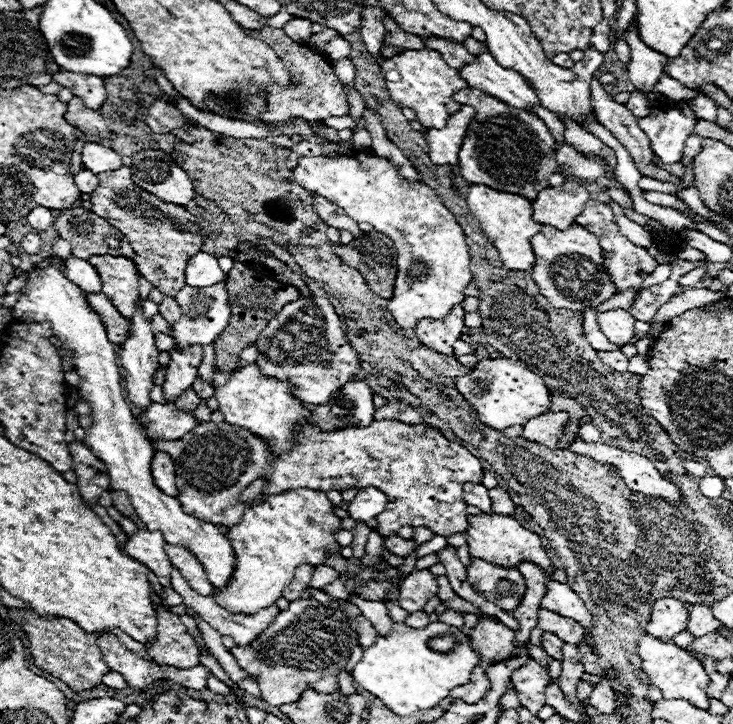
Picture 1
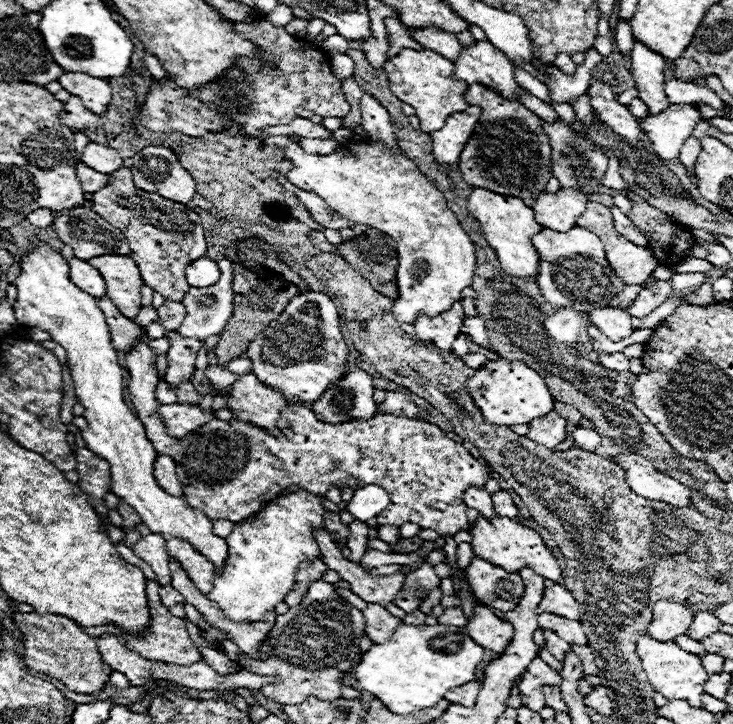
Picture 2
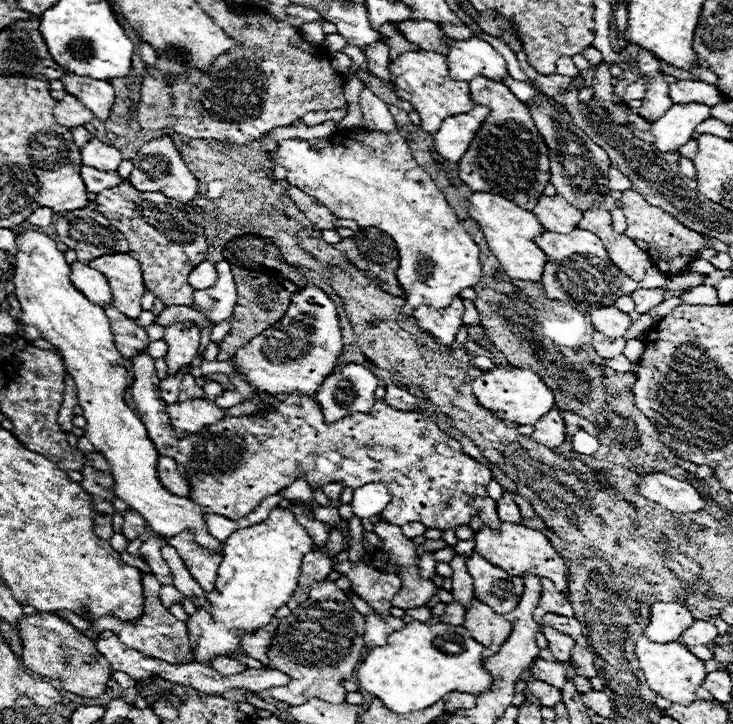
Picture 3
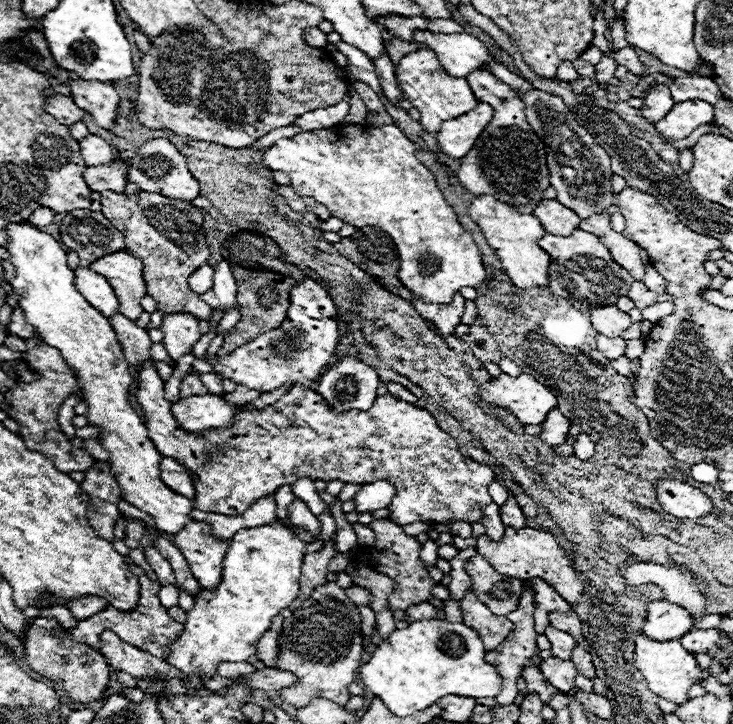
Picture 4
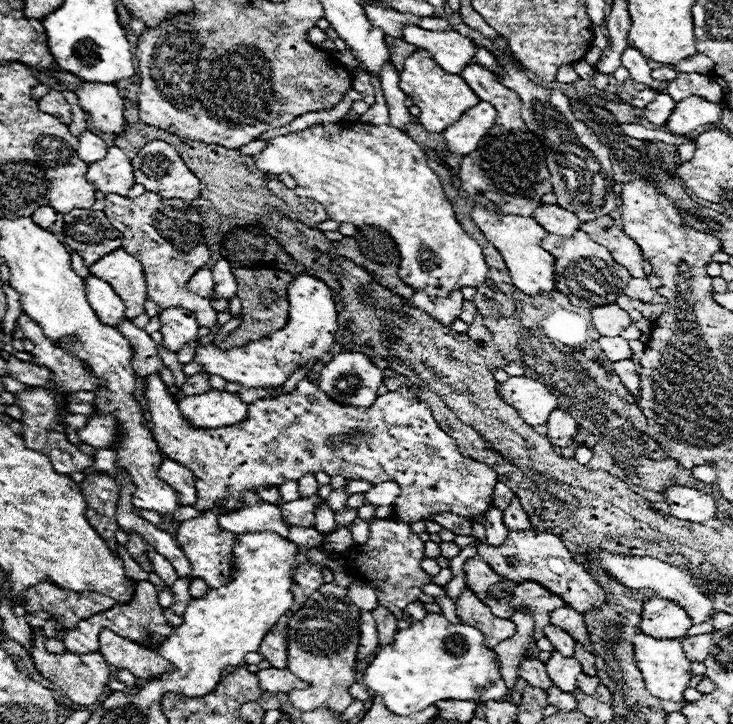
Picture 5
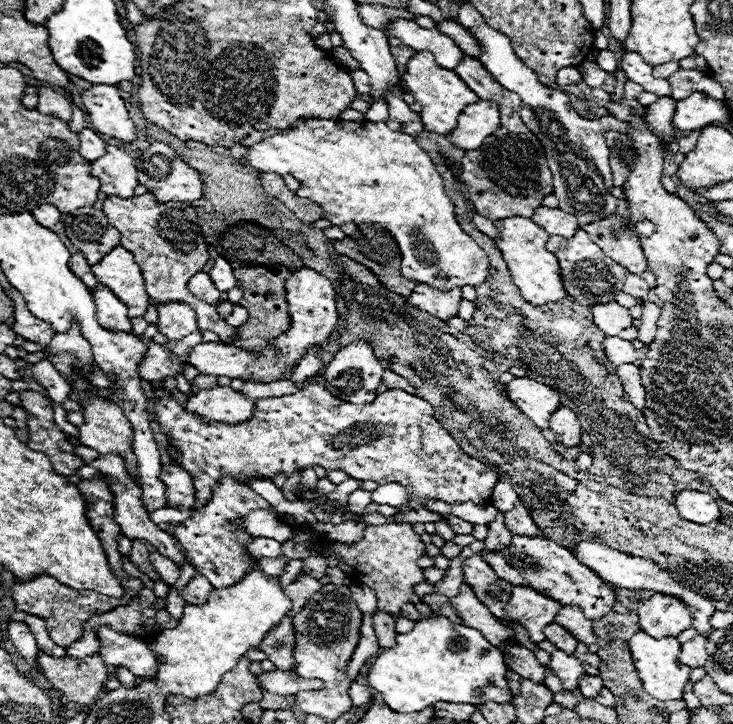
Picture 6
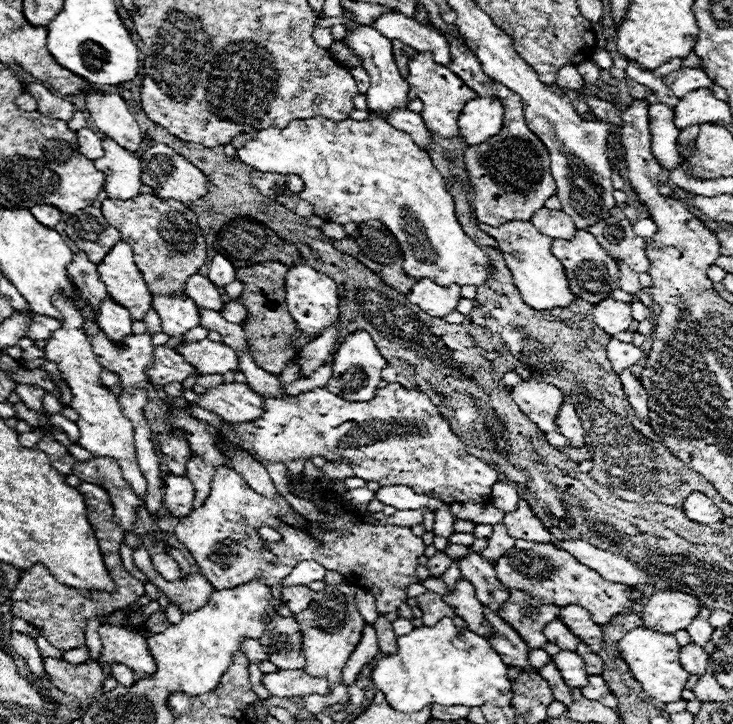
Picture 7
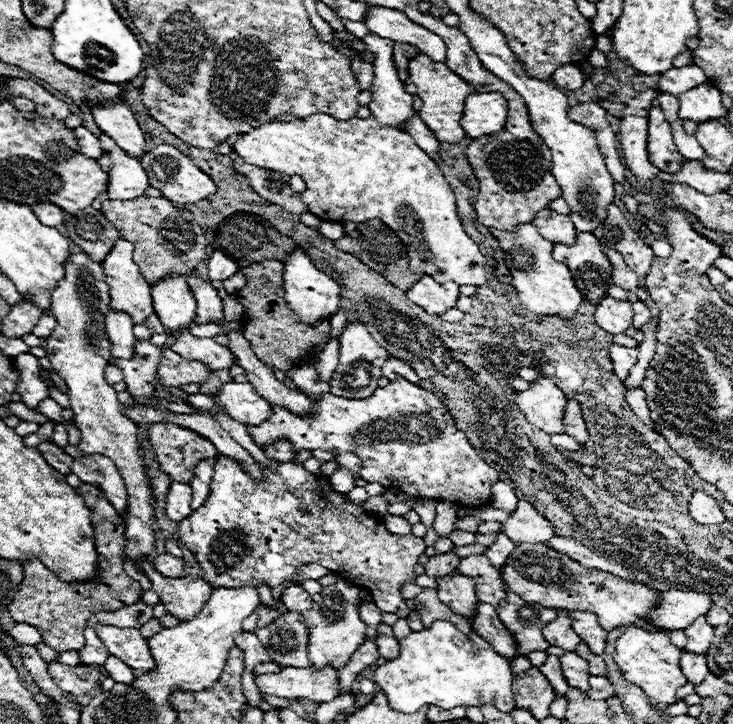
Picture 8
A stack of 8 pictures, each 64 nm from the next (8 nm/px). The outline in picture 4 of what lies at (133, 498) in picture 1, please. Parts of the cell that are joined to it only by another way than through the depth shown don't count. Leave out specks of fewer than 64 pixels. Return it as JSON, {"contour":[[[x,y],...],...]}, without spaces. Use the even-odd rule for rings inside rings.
{"contour":[[[28,220],[8,224],[6,232],[10,236],[10,244],[6,248],[10,252],[10,262],[16,268],[16,276],[10,280],[10,286],[20,298],[18,304],[26,322],[38,330],[46,344],[58,348],[62,356],[66,356],[66,364],[70,364],[70,370],[78,376],[82,400],[88,406],[88,424],[102,428],[98,444],[110,452],[110,466],[122,490],[122,498],[138,510],[150,514],[158,532],[176,534],[184,528],[184,524],[194,520],[190,516],[194,504],[192,500],[172,492],[160,480],[158,466],[162,454],[152,444],[144,420],[128,402],[132,376],[124,360],[122,346],[116,340],[116,332],[112,330],[108,318],[104,318],[102,312],[98,312],[76,290],[74,272],[68,268],[66,252],[58,240],[32,226]]]}

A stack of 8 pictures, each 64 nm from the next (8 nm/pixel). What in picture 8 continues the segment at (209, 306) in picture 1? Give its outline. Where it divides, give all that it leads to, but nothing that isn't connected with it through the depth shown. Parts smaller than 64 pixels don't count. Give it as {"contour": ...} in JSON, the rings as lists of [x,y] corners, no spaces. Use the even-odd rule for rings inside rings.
{"contour":[[[214,250],[208,258],[208,276],[210,280],[228,280],[236,274],[238,266],[232,258],[222,254],[220,250]]]}

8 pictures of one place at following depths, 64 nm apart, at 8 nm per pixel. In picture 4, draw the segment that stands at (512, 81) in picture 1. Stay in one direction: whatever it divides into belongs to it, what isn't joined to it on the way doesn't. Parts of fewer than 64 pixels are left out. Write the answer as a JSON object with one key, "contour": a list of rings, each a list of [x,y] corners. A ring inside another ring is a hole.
{"contour":[[[418,32],[416,42],[434,50],[450,76],[466,78],[474,70],[486,70],[484,64],[496,60],[496,56],[478,38],[470,34]]]}

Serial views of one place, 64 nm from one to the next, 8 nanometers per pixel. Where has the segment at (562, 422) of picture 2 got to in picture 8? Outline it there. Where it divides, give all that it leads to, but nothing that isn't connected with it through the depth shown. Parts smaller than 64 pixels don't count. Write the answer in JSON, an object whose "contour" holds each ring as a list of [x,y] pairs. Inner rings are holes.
{"contour":[[[568,400],[564,408],[564,428],[566,428],[566,434],[572,436],[578,444],[584,444],[588,440],[586,424],[580,412],[580,404],[576,400]]]}

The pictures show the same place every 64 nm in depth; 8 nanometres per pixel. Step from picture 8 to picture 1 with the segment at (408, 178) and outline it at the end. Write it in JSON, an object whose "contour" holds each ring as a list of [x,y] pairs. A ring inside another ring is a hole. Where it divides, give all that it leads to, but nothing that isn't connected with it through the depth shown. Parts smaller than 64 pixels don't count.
{"contour":[[[356,150],[350,156],[302,156],[298,160],[298,166],[294,168],[294,182],[298,182],[302,188],[312,190],[332,204],[340,206],[352,220],[368,222],[378,232],[386,234],[398,252],[398,274],[394,282],[392,298],[388,300],[388,308],[398,322],[400,328],[416,328],[418,320],[424,318],[444,318],[450,314],[450,310],[456,304],[464,302],[464,288],[472,282],[470,272],[470,254],[468,244],[464,240],[464,232],[452,212],[440,202],[440,198],[420,182],[420,186],[412,188],[404,180],[400,180],[396,168],[388,162],[378,158],[374,152],[362,152]]]}

